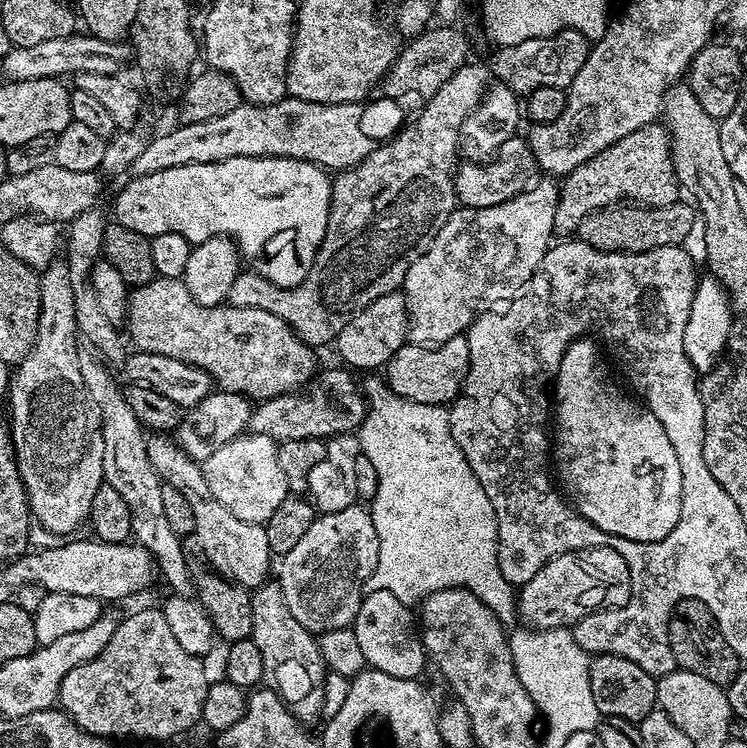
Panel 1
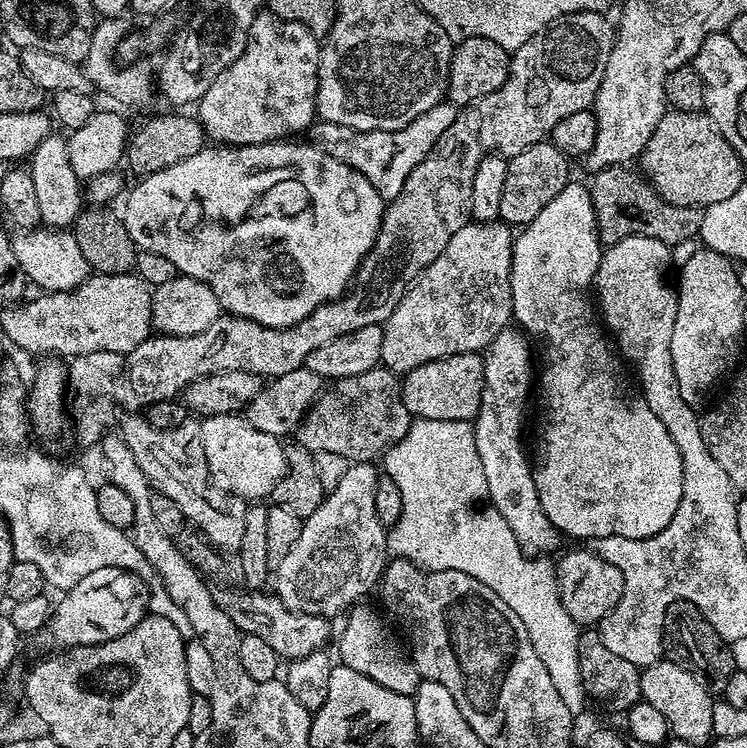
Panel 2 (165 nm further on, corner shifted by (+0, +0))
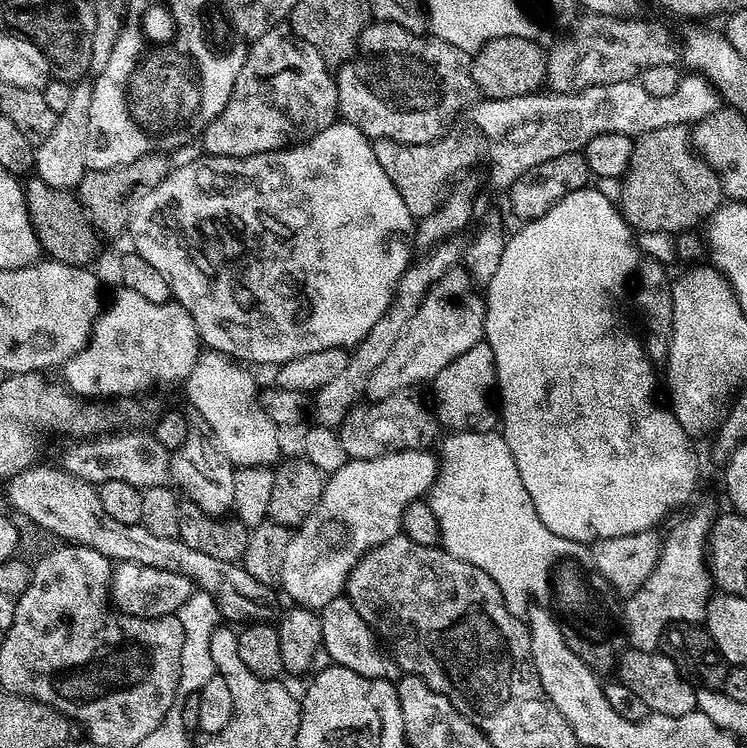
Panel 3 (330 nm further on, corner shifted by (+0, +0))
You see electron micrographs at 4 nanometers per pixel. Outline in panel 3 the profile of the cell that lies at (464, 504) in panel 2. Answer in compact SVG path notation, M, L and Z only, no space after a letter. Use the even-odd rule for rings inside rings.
M499 431L452 432L443 440L444 437L438 444L438 475L426 497L440 527L439 543L444 551L454 554L454 558L462 558L470 562L470 566L478 566L478 570L490 574L510 614L523 617L530 607L528 599L539 588L547 586L548 571L555 566L556 560L563 556L580 556L583 552L585 555L585 545L554 534L554 530L549 530L546 522L538 518L534 502L530 494L526 494L526 486L522 486L518 466L514 463L514 454L510 454L510 446L506 446Z

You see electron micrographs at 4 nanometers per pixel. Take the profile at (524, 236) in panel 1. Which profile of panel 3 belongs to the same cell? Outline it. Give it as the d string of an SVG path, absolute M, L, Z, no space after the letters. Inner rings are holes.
M460 266L451 268L444 277L433 284L422 306L418 306L418 314L410 318L408 329L404 331L402 338L394 342L394 350L390 350L386 362L382 362L378 370L374 370L366 393L369 401L390 398L390 394L398 394L407 388L423 385L423 380L425 382L435 380L438 374L442 374L442 370L446 370L446 366L450 366L450 362L454 362L454 358L466 354L466 350L484 340L484 296L480 294L475 296L472 288L474 289L472 277Z

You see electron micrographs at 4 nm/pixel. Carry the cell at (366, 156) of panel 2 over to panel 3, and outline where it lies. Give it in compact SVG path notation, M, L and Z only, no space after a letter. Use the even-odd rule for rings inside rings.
M699 74L681 75L678 90L663 98L646 94L636 80L590 86L581 92L537 90L518 98L477 99L432 144L377 140L372 149L382 170L386 170L386 178L402 194L406 210L410 210L413 218L423 218L440 207L447 184L475 164L485 164L489 182L507 190L530 166L550 162L558 154L580 152L598 134L626 134L635 138L650 130L662 130L662 126L694 125L721 106L720 93Z

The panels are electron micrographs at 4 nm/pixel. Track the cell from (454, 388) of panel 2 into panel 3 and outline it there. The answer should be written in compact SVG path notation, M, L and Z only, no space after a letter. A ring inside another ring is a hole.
M487 342L475 344L466 354L454 358L442 374L431 381L430 404L436 413L437 425L448 427L452 432L491 432L497 427L498 416L494 411L493 399L496 388L496 363L494 350Z

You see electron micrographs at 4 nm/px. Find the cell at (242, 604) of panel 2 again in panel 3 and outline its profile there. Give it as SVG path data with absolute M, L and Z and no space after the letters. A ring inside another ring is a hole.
M35 464L9 479L4 488L11 506L42 529L60 537L61 541L94 549L115 563L130 561L142 566L170 570L191 580L199 591L210 594L225 621L272 622L277 619L273 589L250 578L239 563L222 562L186 546L179 538L157 538L144 526L115 521L101 504L99 489L84 479L70 474L63 467Z

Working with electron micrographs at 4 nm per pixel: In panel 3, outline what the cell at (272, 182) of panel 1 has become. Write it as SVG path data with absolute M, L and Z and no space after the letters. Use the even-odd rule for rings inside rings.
M337 122L326 126L326 130L314 138L280 152L263 152L242 158L201 155L201 160L192 160L181 168L173 167L165 180L140 196L128 223L128 232L132 236L131 247L142 258L146 258L150 266L166 274L172 300L181 304L190 318L194 318L194 326L205 349L221 352L224 356L249 365L279 366L294 358L302 358L302 354L318 354L318 350L355 349L366 338L366 334L370 334L374 322L386 314L402 274L414 260L414 218L410 210L406 210L406 202L402 202L402 194L398 194L394 182L386 178L386 170L382 170L372 145L373 141L365 132L358 130L358 126Z

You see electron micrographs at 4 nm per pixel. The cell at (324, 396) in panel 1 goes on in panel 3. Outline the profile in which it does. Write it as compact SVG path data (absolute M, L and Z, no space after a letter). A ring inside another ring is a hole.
M419 387L407 388L398 394L390 394L390 398L361 402L352 408L338 429L342 450L346 450L348 459L369 460L391 452L431 449L438 440L436 413L425 393L423 396L420 391Z

